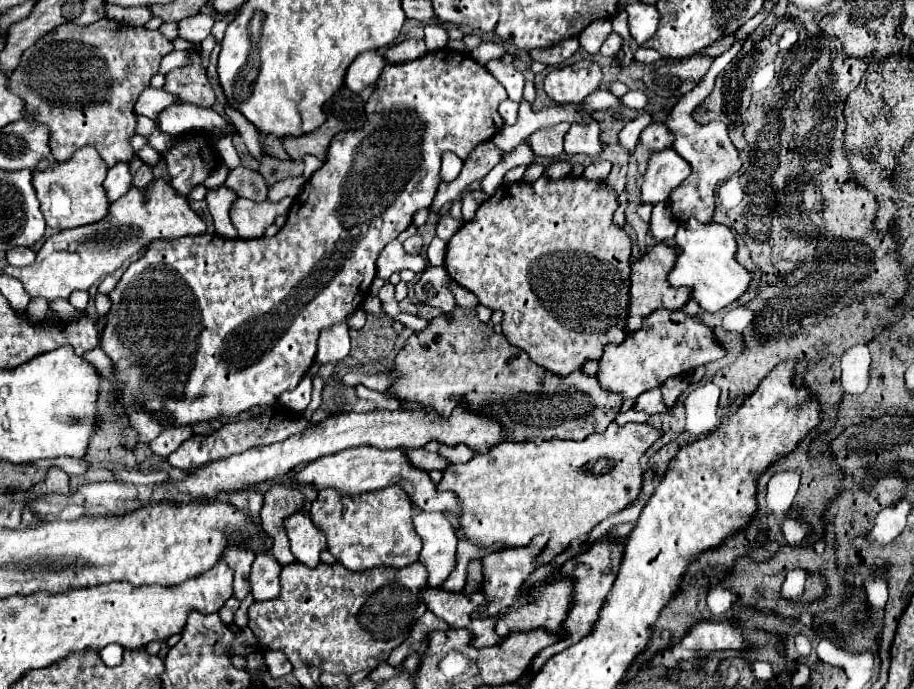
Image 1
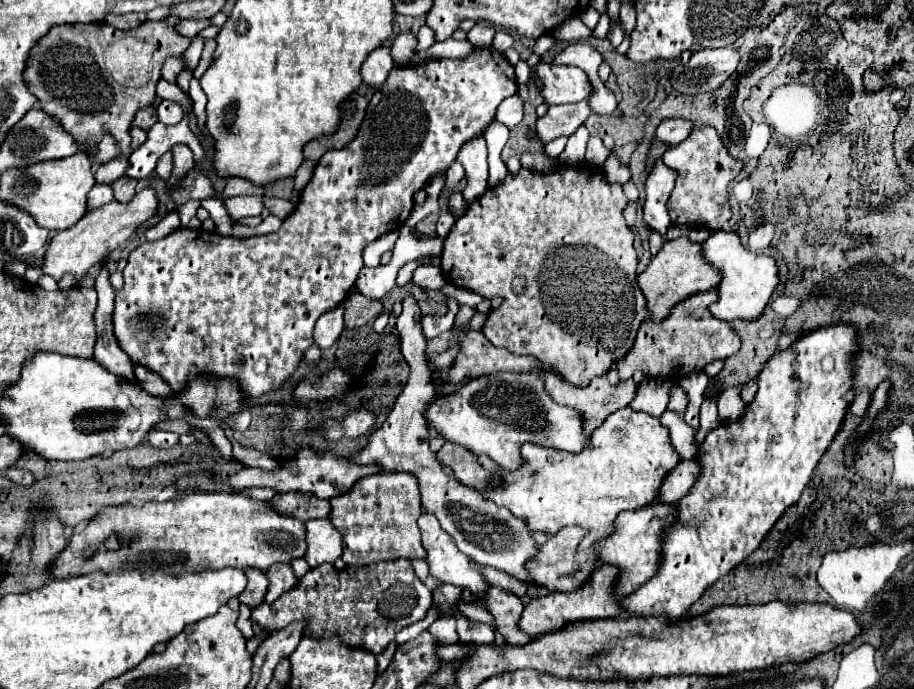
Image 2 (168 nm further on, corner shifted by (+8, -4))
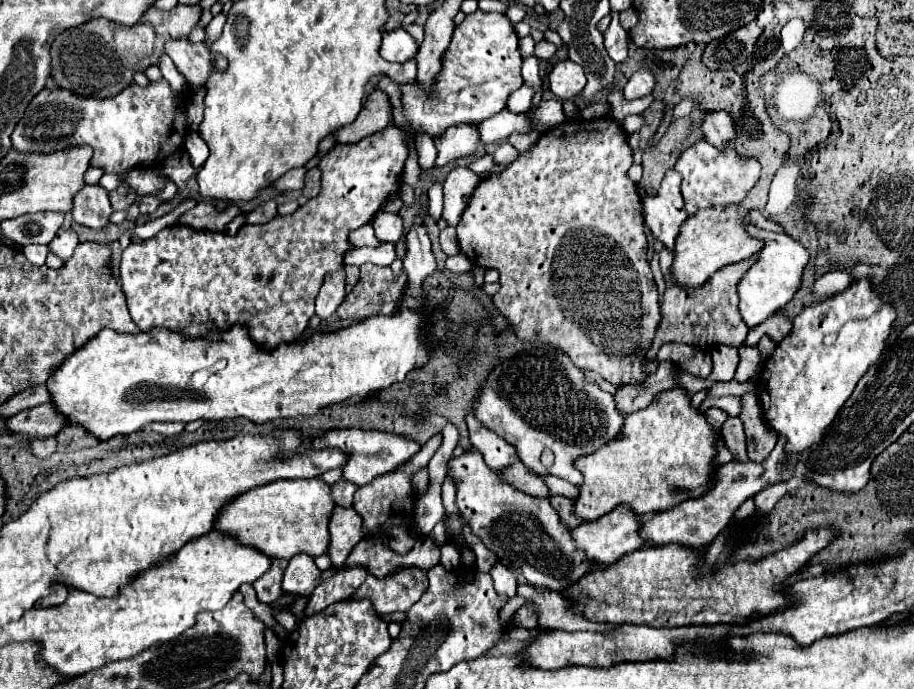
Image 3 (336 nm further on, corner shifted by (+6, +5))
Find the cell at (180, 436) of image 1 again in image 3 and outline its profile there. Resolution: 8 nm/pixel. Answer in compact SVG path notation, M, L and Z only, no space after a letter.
M165 422L165 424L151 424L151 428L155 432L159 432L159 434L163 434L163 436L175 436L175 434L183 432L185 424L169 424L169 422Z

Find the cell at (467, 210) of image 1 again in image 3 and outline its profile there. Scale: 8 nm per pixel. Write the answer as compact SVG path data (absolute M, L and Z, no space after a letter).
M465 166L453 168L443 180L444 209L442 218L448 226L456 228L465 210L465 194L471 194L479 184L479 178Z

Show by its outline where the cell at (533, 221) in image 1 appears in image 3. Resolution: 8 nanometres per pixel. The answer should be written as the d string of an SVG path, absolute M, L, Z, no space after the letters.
M595 118L595 120L565 120L537 140L537 144L519 154L513 164L501 174L493 174L483 178L457 224L457 238L461 252L471 258L475 264L485 268L497 268L501 272L501 290L493 296L497 310L511 322L517 336L521 340L541 340L551 344L553 348L563 350L579 368L597 372L603 380L621 386L621 384L639 384L645 376L647 364L647 350L651 348L653 336L657 332L657 324L661 324L661 310L657 300L657 288L653 282L653 274L647 262L647 236L645 236L645 220L641 212L641 196L637 192L637 184L629 180L627 170L633 164L633 150L627 144L627 134L613 118Z

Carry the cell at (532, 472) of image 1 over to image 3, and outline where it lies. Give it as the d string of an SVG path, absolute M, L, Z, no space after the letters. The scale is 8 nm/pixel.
M673 388L657 394L651 406L625 418L623 434L619 438L611 440L605 448L599 448L589 456L581 456L575 462L575 466L585 476L585 482L581 484L581 496L575 500L577 516L585 520L597 520L619 504L627 504L639 514L653 514L663 512L665 508L673 508L681 496L689 496L689 492L701 492L701 488L713 484L713 460L717 456L719 440L721 432L713 430L705 412L699 412L697 406L691 406L691 396L687 396L685 388Z

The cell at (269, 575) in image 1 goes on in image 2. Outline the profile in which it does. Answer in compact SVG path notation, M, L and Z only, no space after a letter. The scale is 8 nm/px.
M275 563L265 573L269 579L265 603L275 603L287 589L291 589L297 583L297 577L293 575L293 569L289 563Z

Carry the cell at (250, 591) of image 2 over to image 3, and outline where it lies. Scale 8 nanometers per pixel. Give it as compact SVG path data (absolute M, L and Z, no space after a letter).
M273 560L273 566L253 584L257 598L261 602L273 604L275 600L279 600L285 592L281 592L281 576L285 572L285 564L287 560Z

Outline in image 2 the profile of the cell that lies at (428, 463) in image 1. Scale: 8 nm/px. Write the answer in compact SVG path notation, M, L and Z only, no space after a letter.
M447 441L441 447L441 451L437 453L437 459L439 459L439 463L443 467L449 467L451 473L463 485L467 485L467 487L481 487L481 489L487 487L487 479L491 477L491 473L477 465L477 457L471 451Z

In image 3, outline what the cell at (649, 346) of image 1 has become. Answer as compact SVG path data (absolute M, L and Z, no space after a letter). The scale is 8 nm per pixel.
M757 254L751 258L745 258L737 264L729 264L721 268L721 272L715 272L701 288L677 288L675 284L669 286L661 300L661 326L655 334L653 346L649 348L649 358L655 358L659 348L669 342L685 342L689 346L697 346L701 350L709 350L719 344L727 346L741 346L747 338L747 324L741 320L739 308L737 308L737 284L745 276L745 272L757 262Z

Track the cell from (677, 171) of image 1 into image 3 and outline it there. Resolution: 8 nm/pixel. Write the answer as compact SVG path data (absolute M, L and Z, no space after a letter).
M669 170L663 178L659 192L655 196L643 198L645 224L669 252L673 252L679 228L687 220L687 212L683 208L685 202L679 186L681 186L681 176L675 170Z

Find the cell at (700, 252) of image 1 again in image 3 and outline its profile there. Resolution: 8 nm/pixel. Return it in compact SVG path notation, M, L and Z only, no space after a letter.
M747 228L753 232L753 236L761 238L765 242L763 250L759 252L759 260L751 266L751 270L745 274L745 278L739 282L739 310L749 328L759 326L765 322L769 316L773 316L777 310L781 310L799 290L805 266L809 262L809 250L795 238L787 234L777 234L777 232L767 232L759 228Z

